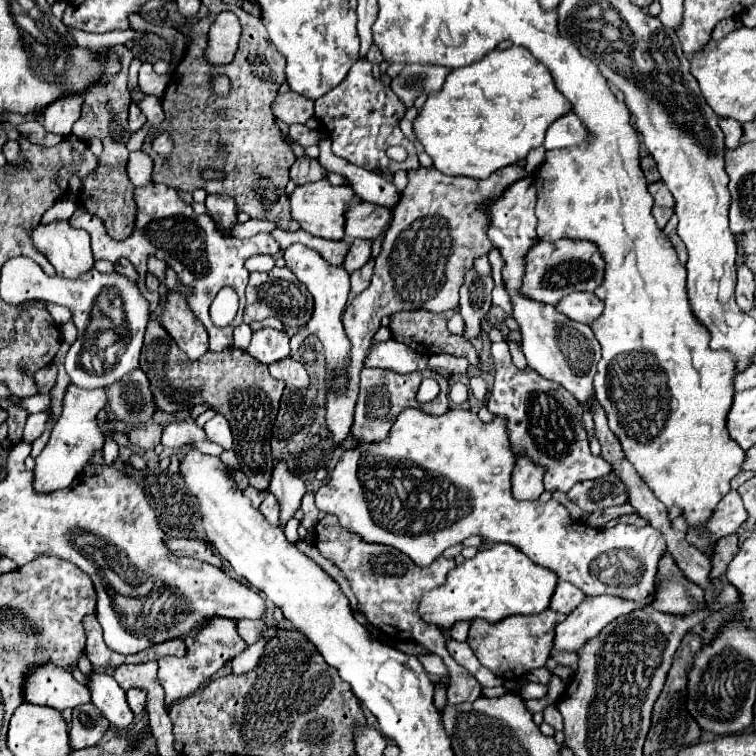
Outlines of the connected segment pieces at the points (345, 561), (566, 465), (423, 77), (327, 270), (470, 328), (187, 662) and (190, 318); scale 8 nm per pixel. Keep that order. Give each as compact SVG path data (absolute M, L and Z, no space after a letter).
M325 516L315 526L315 548L321 552L321 556L329 558L349 580L351 590L355 592L359 600L361 612L367 616L367 620L381 630L389 640L411 640L417 644L423 644L433 654L441 656L443 662L449 668L449 686L447 686L447 700L451 704L469 702L473 698L481 696L479 682L463 668L459 666L449 652L445 650L445 636L437 628L429 628L427 624L421 624L417 616L417 604L421 596L429 588L437 588L445 582L447 572L455 566L455 560L447 560L439 556L433 560L431 566L419 568L415 562L405 556L403 552L383 546L383 544L367 544L357 534L345 530L335 516Z
M507 342L491 344L491 356L495 362L495 384L487 400L489 412L507 418L507 434L515 456L529 456L533 464L545 468L545 490L569 492L575 482L593 480L611 472L611 464L589 452L587 430L583 428L583 408L551 380L537 376L531 368L517 370L511 362Z
M407 64L397 78L391 80L391 90L405 100L407 106L413 106L415 98L421 90L435 92L443 86L445 76L449 74L447 68L441 66L423 66L423 64Z
M291 244L285 248L283 258L287 262L287 268L307 286L307 290L315 298L315 312L309 324L299 333L290 339L291 352L290 356L300 353L303 342L309 334L315 334L323 346L325 346L325 356L327 356L327 382L333 380L333 374L341 374L347 364L347 352L349 352L349 340L345 336L343 324L341 324L341 312L345 308L347 296L349 296L349 274L341 266L331 266L325 262L315 250L303 246L303 244Z
M475 268L467 270L465 282L459 290L459 312L465 318L465 338L471 340L481 334L481 320L491 308L491 290L493 278L475 272Z
M213 618L209 624L199 630L193 650L187 650L185 658L161 658L159 660L159 682L165 688L165 704L181 700L195 690L199 690L227 660L235 658L241 650L245 650L245 642L237 634L237 624L225 618Z
M169 292L159 322L191 360L197 360L207 352L207 330L189 308L185 296Z

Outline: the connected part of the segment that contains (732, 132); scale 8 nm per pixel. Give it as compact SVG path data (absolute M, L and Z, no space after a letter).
M719 120L721 124L721 130L725 134L725 144L727 148L739 148L743 142L741 142L741 136L743 136L743 128L741 124L737 124L735 120Z

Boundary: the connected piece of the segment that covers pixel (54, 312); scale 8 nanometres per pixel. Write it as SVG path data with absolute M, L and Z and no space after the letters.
M47 304L47 308L49 308L49 314L53 316L53 320L57 324L65 324L71 320L71 310L67 310L63 306L55 306L55 304Z

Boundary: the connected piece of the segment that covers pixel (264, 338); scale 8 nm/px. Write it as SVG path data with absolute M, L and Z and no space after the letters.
M261 328L253 332L253 340L247 346L247 354L251 354L261 364L273 364L289 356L289 336L285 330Z

